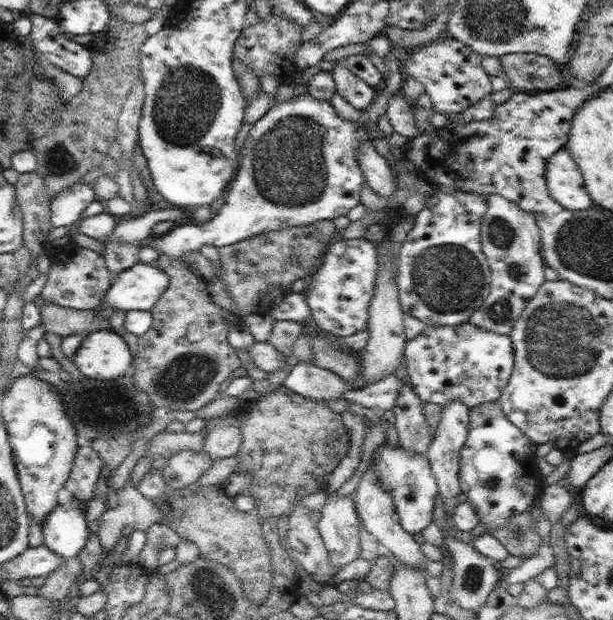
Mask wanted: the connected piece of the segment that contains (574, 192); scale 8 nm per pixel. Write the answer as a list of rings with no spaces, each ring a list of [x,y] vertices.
[[[564,146],[547,159],[546,186],[565,209],[589,209],[593,200],[585,189],[581,170]]]

